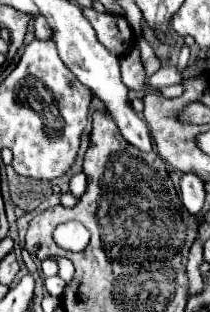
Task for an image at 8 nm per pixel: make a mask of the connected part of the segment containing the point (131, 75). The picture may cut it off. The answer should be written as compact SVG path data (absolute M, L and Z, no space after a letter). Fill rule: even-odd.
M137 46L125 54L125 58L121 58L121 80L131 90L141 90L145 86L145 70L141 66Z

